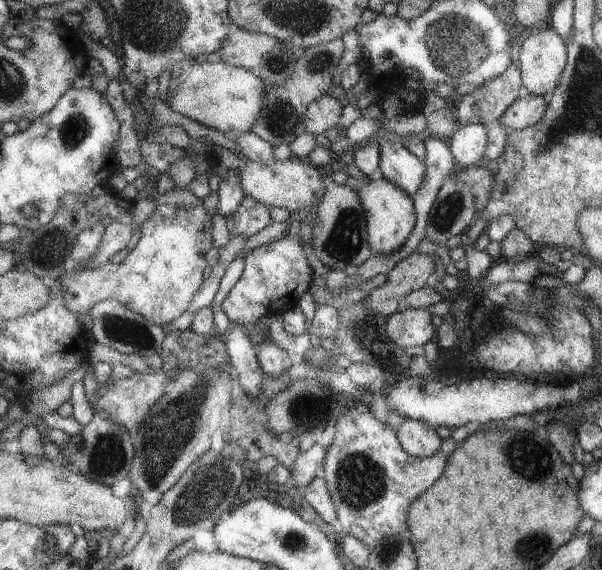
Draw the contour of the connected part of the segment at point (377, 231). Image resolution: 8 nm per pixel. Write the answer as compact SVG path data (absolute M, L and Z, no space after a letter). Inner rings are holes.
M372 176L369 179L368 183L363 182L360 190L362 202L368 213L368 244L374 255L391 255L393 259L393 254L403 247L414 228L416 222L414 203L412 198L395 184L379 176Z

